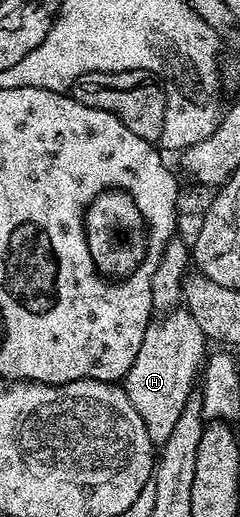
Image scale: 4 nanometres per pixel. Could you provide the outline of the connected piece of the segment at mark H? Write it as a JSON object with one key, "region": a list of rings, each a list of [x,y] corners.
{"region":[[[184,306],[165,312],[149,323],[142,346],[138,346],[134,366],[130,366],[125,374],[122,387],[134,410],[142,414],[142,422],[146,422],[146,434],[150,434],[150,442],[154,446],[162,445],[166,438],[170,438],[186,402],[194,395],[195,388],[192,387],[195,384],[197,387],[206,360],[204,345],[206,339],[201,327]]]}

